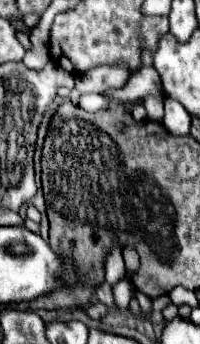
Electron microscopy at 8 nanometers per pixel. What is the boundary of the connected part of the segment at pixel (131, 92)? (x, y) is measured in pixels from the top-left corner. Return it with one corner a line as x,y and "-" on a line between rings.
142,67
130,81
126,87
118,89
118,91
110,91
106,93
108,97
114,99
122,99
122,101
134,101
138,97
164,97
162,93
162,79
158,77
158,71
154,67

